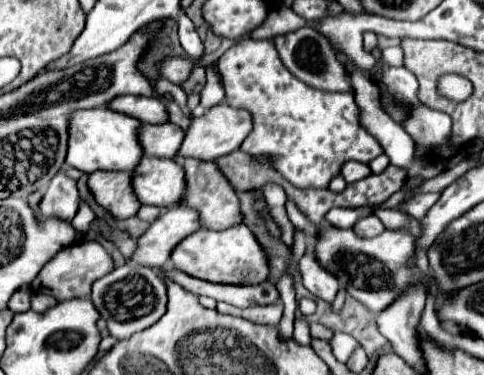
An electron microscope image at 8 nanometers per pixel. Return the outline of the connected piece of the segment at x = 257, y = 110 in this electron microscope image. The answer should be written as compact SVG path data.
M242 38L228 52L224 52L224 56L218 60L218 70L224 80L228 104L246 108L254 116L254 128L242 142L240 150L250 156L268 156L272 160L272 168L278 170L292 186L328 188L330 180L340 174L344 162L356 160L362 164L370 164L376 156L384 154L380 142L360 124L360 108L356 106L354 96L322 92L300 82L282 64L274 42L252 42L250 38Z

